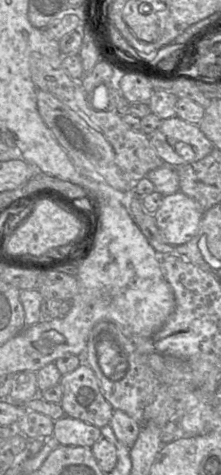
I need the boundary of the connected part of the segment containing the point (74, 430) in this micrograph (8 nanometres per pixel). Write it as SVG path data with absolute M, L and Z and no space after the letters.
M69 416L54 422L52 434L60 445L92 447L101 435L101 429Z

